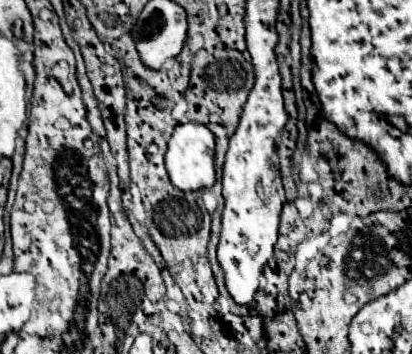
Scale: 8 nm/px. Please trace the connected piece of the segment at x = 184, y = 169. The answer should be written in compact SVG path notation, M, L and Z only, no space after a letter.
M184 123L174 129L166 151L166 171L170 181L180 191L196 191L202 187L212 187L216 183L214 175L214 133L200 123Z

